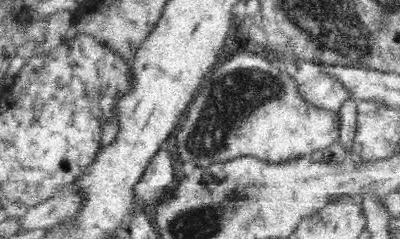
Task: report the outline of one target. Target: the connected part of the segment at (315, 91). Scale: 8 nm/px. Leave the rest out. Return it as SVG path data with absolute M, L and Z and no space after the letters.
M326 70L320 78L310 80L308 84L302 84L298 87L307 101L331 111L339 111L348 100L356 100L356 98L352 98L352 93L346 89L344 83L340 82L340 79L336 79L334 75L330 75Z

